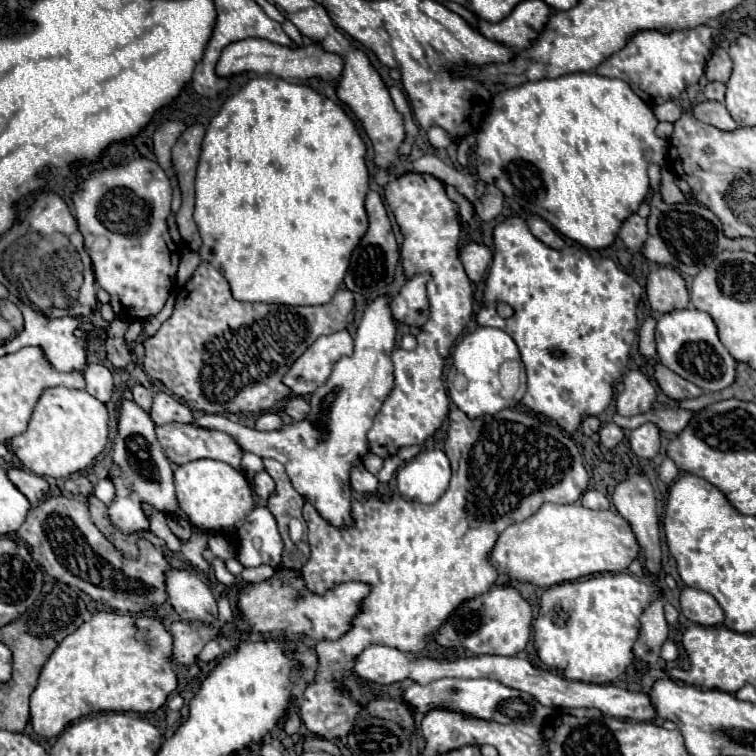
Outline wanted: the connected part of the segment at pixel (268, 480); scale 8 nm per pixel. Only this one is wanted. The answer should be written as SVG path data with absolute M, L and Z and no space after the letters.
M265 470L263 472L257 472L251 484L253 484L255 494L259 494L263 500L267 500L275 492L275 482L273 482L273 478Z

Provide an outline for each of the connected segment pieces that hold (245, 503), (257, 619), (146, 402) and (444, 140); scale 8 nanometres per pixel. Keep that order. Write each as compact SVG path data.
M195 460L175 468L175 492L179 508L189 516L189 520L203 530L221 530L233 526L249 510L253 510L253 490L241 470L219 462L219 460Z
M277 570L273 578L261 584L249 584L241 590L239 608L245 614L245 622L241 622L241 628L235 628L235 632L241 634L253 628L261 634L285 632L287 638L337 640L351 628L351 622L361 610L361 602L369 594L369 590L369 584L363 582L343 582L323 594L315 594L305 588L301 574L295 576L293 570Z
M137 384L137 386L133 386L133 402L137 402L137 406L141 406L145 412L149 412L151 410L151 400L153 400L153 394L145 388L145 386L141 386L141 384Z
M433 126L433 128L427 132L427 136L429 136L429 142L431 142L435 148L447 148L447 146L453 142L453 138L451 138L445 130L441 130L439 126Z

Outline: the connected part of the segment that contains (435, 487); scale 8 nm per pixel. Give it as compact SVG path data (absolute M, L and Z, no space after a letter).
M425 450L397 472L397 490L405 500L433 504L447 490L451 478L449 458L443 450Z

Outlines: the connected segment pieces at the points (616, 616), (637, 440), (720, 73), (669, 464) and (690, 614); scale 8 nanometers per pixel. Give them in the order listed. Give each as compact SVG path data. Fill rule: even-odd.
M629 572L619 574L597 574L573 582L563 582L547 588L541 594L539 616L533 626L537 654L549 668L559 668L571 680L609 684L617 680L633 664L633 620L639 618L643 606L649 606L657 598L659 586L643 582Z
M647 422L629 434L629 444L635 456L653 458L661 446L661 432L655 424Z
M715 46L711 58L707 60L707 66L705 66L707 80L717 80L717 82L725 84L731 76L731 68L733 68L733 62L731 62L727 50L721 46Z
M665 458L661 462L661 466L659 466L659 478L661 478L661 482L665 482L669 486L677 478L677 474L679 474L679 470L677 470L675 462L669 460L669 458Z
M683 588L679 602L681 602L683 614L699 626L721 626L725 620L723 608L707 592L701 592L695 588Z

